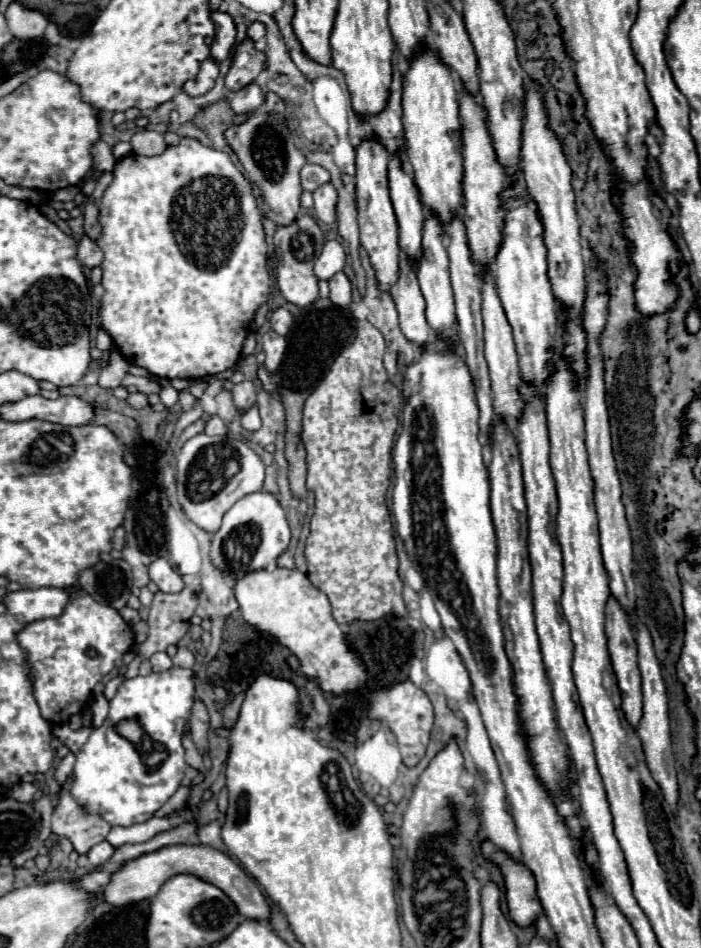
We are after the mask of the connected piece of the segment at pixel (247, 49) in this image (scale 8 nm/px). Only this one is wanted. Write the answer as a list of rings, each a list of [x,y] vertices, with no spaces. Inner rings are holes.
[[[246,38],[234,52],[232,66],[226,74],[226,88],[228,90],[240,90],[246,84],[254,82],[256,76],[264,70],[266,66],[266,54],[262,50],[256,50],[254,42]]]

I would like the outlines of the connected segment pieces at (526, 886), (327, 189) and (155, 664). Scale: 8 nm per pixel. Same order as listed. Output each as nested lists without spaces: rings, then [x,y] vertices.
[[[484,842],[482,850],[488,858],[492,858],[506,876],[506,900],[510,908],[510,916],[518,926],[532,924],[542,908],[536,900],[536,882],[532,872],[518,862],[512,862],[502,850],[498,850],[492,842]]]
[[[332,182],[322,184],[314,190],[314,208],[316,216],[322,222],[334,222],[336,220],[336,208],[338,208],[338,192],[332,186]]]
[[[156,652],[154,656],[150,656],[150,662],[152,662],[152,670],[154,672],[164,672],[166,668],[172,666],[172,660],[166,652]]]

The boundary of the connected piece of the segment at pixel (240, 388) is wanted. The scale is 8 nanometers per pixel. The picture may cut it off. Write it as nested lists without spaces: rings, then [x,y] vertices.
[[[244,380],[244,382],[236,384],[234,390],[232,390],[232,396],[234,396],[234,404],[238,406],[238,410],[246,412],[256,402],[256,386],[254,386],[254,382]]]

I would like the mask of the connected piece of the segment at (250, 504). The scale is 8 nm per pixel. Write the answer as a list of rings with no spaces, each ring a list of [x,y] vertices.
[[[254,492],[238,500],[224,516],[220,530],[212,538],[212,560],[224,576],[236,580],[246,572],[274,566],[276,558],[288,548],[290,528],[286,514],[270,492]]]

